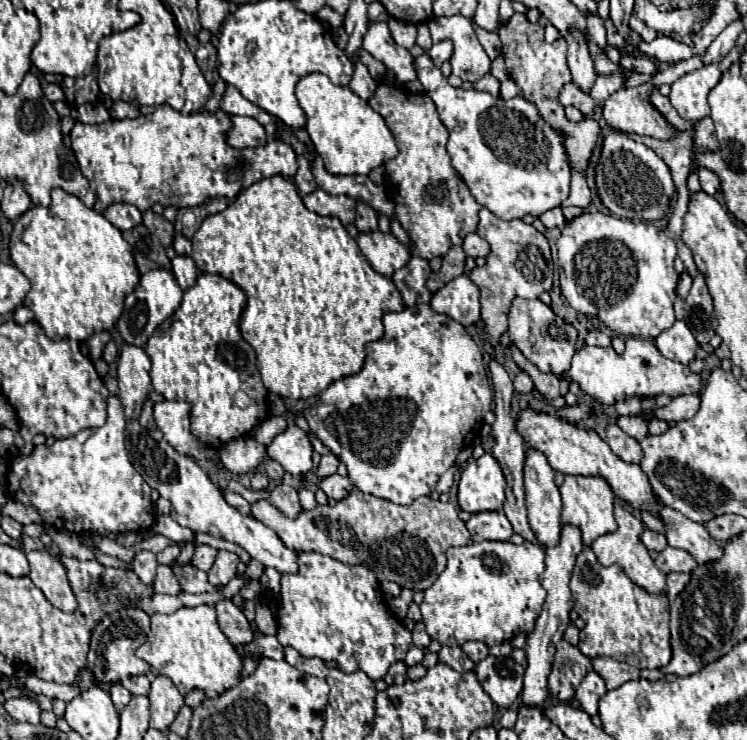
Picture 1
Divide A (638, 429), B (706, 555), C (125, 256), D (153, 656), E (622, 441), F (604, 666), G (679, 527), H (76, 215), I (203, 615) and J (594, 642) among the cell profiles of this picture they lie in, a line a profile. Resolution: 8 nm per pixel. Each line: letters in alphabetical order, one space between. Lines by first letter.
A
B G
C H
D I
E
F
J

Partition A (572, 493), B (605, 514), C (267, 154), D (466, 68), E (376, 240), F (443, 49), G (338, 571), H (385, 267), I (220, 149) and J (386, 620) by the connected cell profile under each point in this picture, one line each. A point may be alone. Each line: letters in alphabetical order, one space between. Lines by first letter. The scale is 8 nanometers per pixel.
A B
C I
D
E H
F
G J

